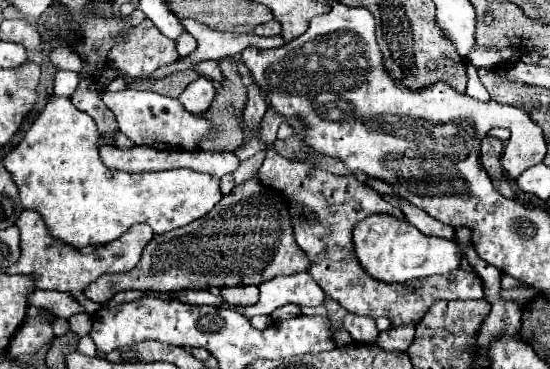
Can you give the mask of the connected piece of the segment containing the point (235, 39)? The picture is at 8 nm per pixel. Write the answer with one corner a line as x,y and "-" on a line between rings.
180,19
182,27
198,41
198,49
196,53
184,57
184,61
178,61
178,63
172,63
172,67
166,67
166,69
158,69
154,75
150,77
164,77
164,75
170,75
174,71
182,71
182,69
188,69
192,67
194,63
198,61
204,61
204,59
224,59
228,55
236,55
240,53
242,49
246,49
248,45
258,45
260,49
264,47
282,47
286,45
282,41
282,37
258,37
254,33
250,35
236,35
236,33
222,33
222,31
214,31
210,29
208,25
202,25
198,21
192,21
192,19

